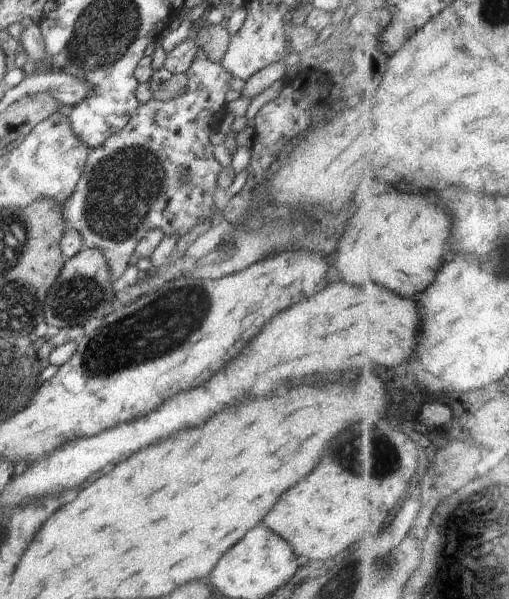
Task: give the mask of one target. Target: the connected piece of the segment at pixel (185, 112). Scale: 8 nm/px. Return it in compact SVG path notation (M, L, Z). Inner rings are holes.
M201 47L186 75L187 91L181 97L169 101L159 101L158 99L152 98L145 104L140 103L137 108L137 114L131 118L131 121L119 133L108 137L100 146L89 149L87 161L84 165L84 170L82 170L82 176L74 192L61 208L62 216L66 220L68 227L77 230L83 236L85 248L98 249L103 254L104 260L108 263L109 277L115 285L121 284L121 276L124 274L126 268L128 268L128 262L130 262L132 254L135 253L138 243L146 236L149 230L160 229L165 235L174 235L178 238L186 234L200 221L204 219L211 220L212 215L216 211L214 190L217 188L216 181L218 180L218 174L222 172L223 166L214 159L212 153L214 146L210 143L210 133L217 130L222 117L227 112L226 92L230 90L230 80L232 80L233 76L225 68L222 68L220 63L208 60L206 53Z

